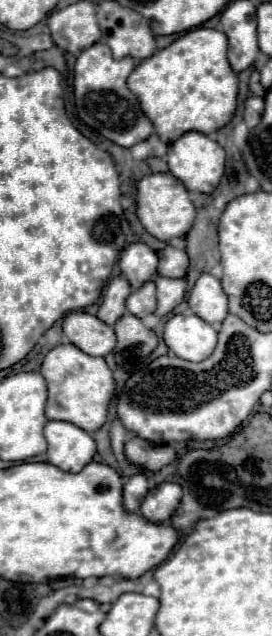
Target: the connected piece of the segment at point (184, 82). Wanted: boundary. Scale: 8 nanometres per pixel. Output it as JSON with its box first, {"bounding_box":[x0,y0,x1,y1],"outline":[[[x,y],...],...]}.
{"bounding_box":[127,29,237,145],"outline":[[[217,29],[187,31],[169,47],[143,59],[129,75],[127,85],[137,93],[145,117],[153,121],[155,133],[167,145],[187,131],[209,135],[225,127],[237,107],[237,73],[227,61],[227,37]]]}

